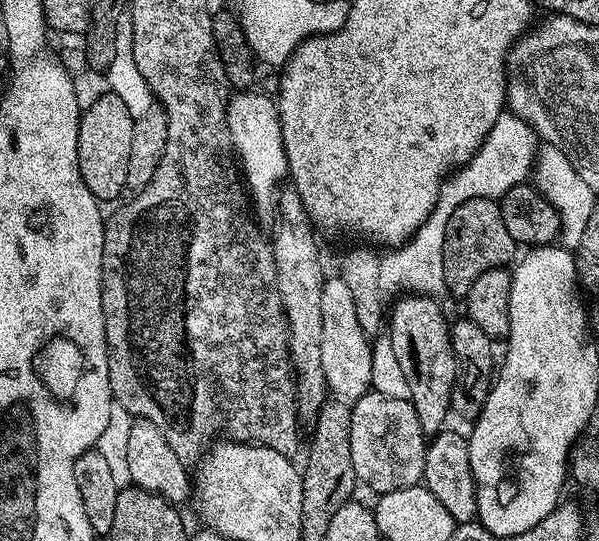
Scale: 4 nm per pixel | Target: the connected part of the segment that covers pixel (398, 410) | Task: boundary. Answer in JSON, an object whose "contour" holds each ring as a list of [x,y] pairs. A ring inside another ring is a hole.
{"contour":[[[373,390],[353,401],[351,405],[352,426],[349,428],[352,468],[355,479],[366,484],[375,495],[391,493],[392,490],[417,487],[422,481],[426,461],[427,439],[422,435],[419,418],[410,400],[390,398]]]}

